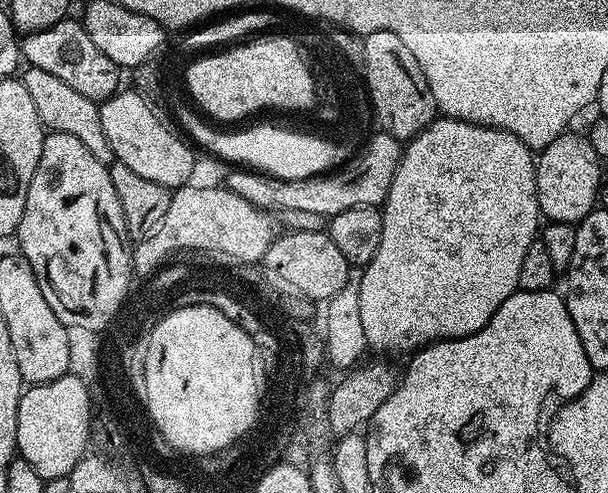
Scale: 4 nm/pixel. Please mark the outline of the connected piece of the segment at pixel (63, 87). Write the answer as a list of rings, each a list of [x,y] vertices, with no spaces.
[[[28,67],[23,73],[22,80],[26,92],[30,94],[30,99],[38,110],[38,119],[44,124],[45,130],[74,135],[74,139],[79,139],[82,147],[86,147],[86,151],[94,155],[94,159],[98,159],[103,165],[111,166],[114,158],[110,139],[106,139],[106,131],[102,131],[99,104],[80,94],[79,91],[74,91],[74,87],[62,83],[62,79],[49,75],[47,71]]]

